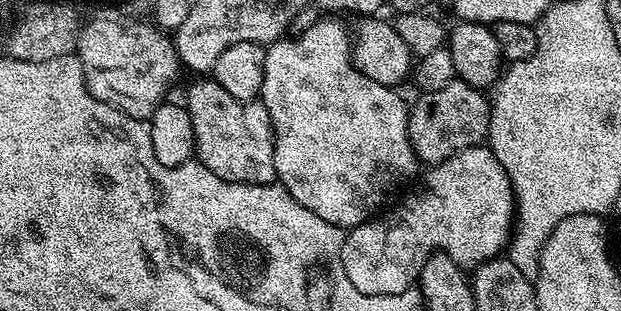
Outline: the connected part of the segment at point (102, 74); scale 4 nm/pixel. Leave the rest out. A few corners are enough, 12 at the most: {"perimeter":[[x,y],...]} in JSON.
{"perimeter":[[136,19],[87,20],[94,98],[145,121],[182,72],[175,42]]}

